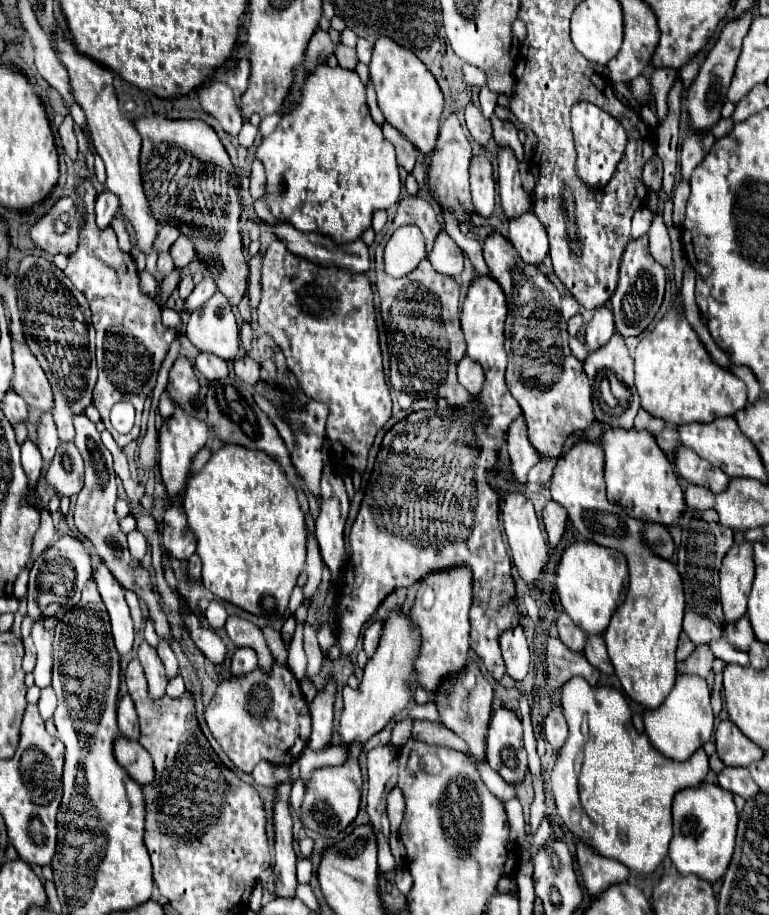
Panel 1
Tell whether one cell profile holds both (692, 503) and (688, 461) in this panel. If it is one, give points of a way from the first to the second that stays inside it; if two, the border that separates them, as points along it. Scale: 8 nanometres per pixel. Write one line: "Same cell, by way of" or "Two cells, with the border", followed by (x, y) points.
Two cells, with the border (685, 484), (693, 484), (701, 487), (706, 487), (706, 490), (709, 490), (711, 491), (711, 493), (715, 494)

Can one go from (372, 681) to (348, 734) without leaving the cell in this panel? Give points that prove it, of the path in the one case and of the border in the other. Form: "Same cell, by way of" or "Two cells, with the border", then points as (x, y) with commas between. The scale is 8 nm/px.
Same cell, by way of (370, 712)

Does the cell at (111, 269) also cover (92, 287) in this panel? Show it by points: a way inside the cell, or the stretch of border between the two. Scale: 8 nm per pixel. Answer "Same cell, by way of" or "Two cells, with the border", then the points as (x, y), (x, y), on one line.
Same cell, by way of (107, 284)

